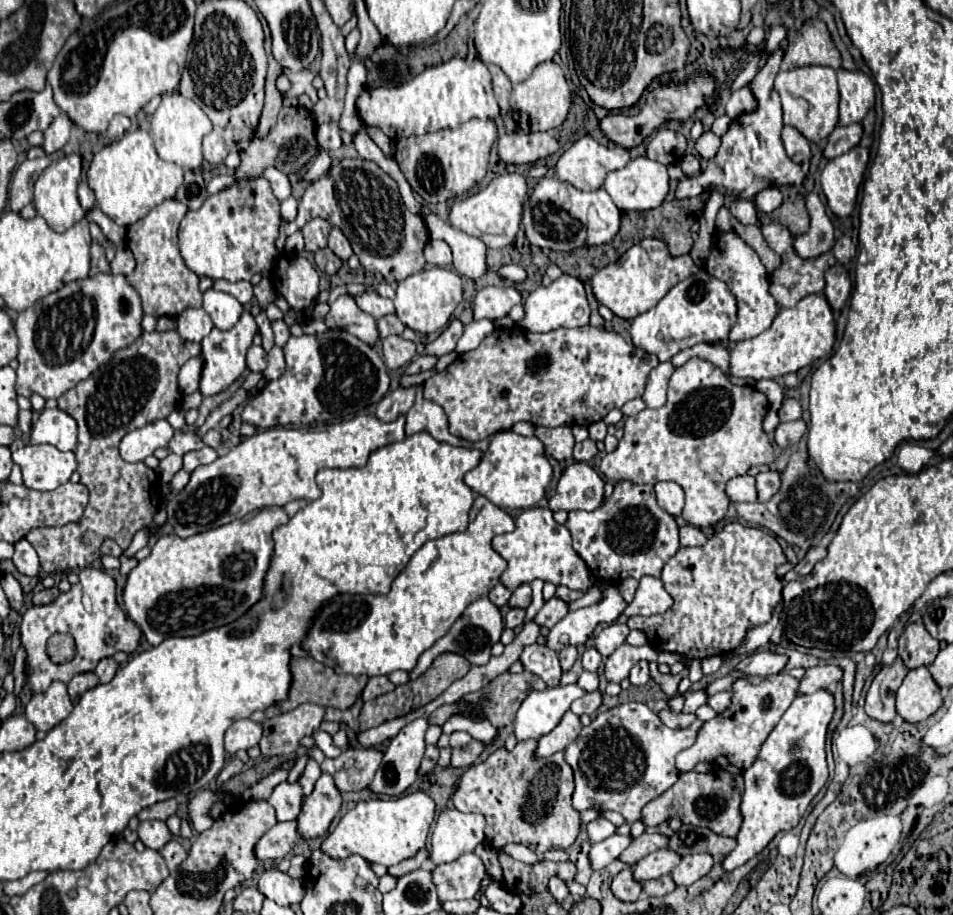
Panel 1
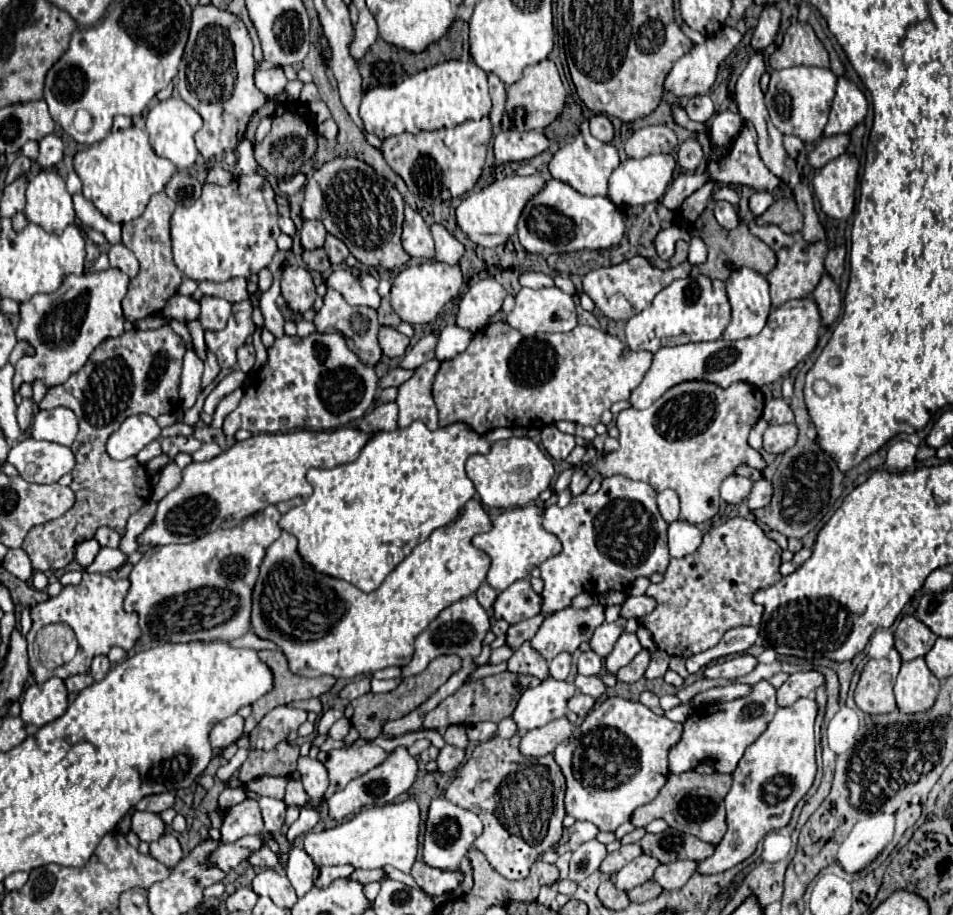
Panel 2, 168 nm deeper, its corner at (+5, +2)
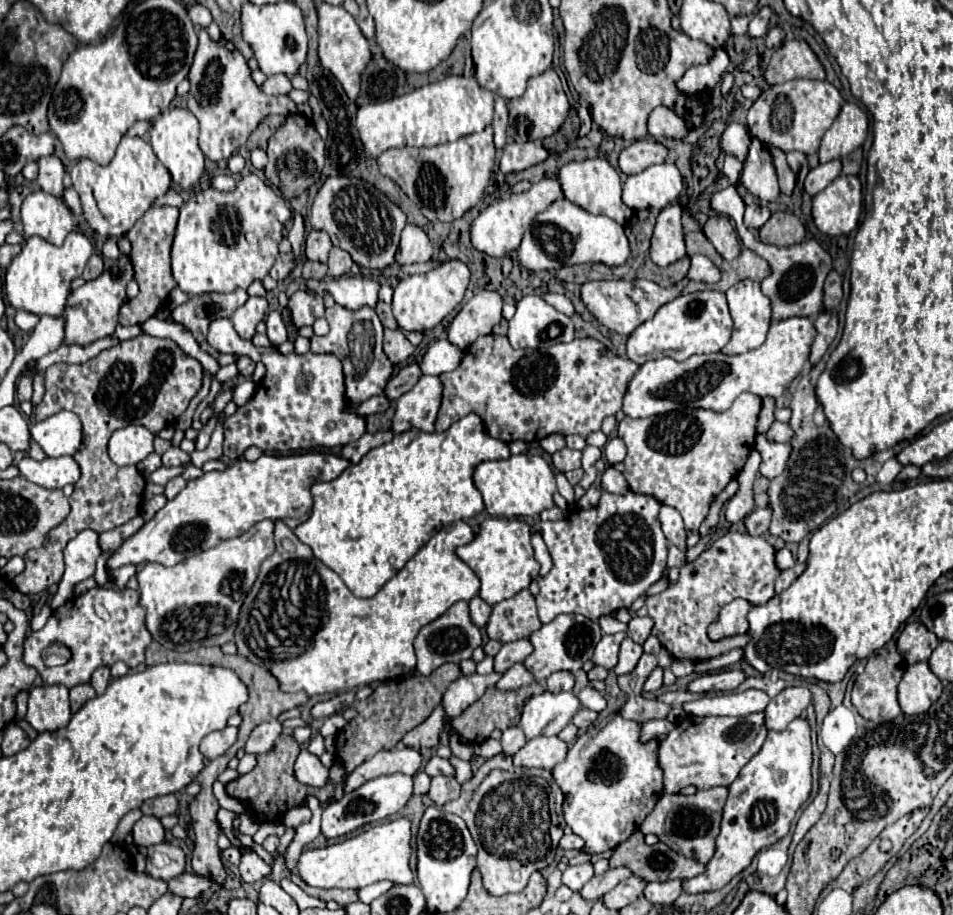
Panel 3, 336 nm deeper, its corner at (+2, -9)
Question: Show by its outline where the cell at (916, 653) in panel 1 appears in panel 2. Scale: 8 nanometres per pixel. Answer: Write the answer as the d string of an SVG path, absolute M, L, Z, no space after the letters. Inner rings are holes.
M905 615L895 631L895 649L899 651L903 661L911 661L915 657L927 655L935 639L937 635L917 617Z

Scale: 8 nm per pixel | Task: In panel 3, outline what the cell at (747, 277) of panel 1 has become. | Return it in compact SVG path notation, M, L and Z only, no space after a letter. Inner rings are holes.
M742 280L728 292L730 316L734 320L732 338L722 348L724 354L742 354L758 348L770 328L770 300L762 294L760 282Z

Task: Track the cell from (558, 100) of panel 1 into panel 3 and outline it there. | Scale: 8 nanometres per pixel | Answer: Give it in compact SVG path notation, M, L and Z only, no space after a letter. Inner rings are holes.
M550 68L528 80L524 96L512 100L514 110L530 122L530 140L542 140L552 136L568 116L570 104L562 90L558 74Z

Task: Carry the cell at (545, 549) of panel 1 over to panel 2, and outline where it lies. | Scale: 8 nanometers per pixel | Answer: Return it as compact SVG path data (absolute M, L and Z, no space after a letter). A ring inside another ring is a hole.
M525 505L503 511L495 521L493 527L487 533L479 533L471 539L471 543L485 551L491 557L491 567L487 573L487 583L495 591L505 591L513 581L527 579L531 575L531 567L541 565L545 559L557 555L561 551L561 543L555 535L547 533L541 525L543 513L537 505Z

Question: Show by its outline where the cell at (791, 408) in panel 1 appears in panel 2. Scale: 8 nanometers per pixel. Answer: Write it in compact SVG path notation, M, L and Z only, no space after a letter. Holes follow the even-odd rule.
M771 399L765 403L763 415L761 415L769 425L783 425L783 423L793 423L793 411L787 401L783 399Z

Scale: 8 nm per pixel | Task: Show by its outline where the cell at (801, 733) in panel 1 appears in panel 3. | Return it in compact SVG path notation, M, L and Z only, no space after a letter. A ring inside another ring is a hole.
M798 718L780 732L770 730L760 752L740 770L728 790L716 854L704 874L684 880L684 892L696 894L724 888L736 874L750 866L760 848L776 844L788 834L790 822L812 792L812 738L808 720Z

